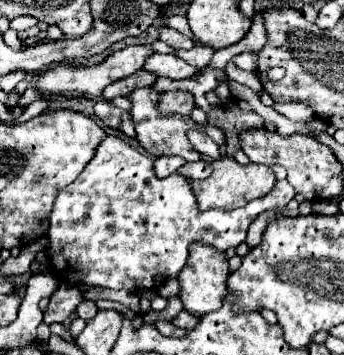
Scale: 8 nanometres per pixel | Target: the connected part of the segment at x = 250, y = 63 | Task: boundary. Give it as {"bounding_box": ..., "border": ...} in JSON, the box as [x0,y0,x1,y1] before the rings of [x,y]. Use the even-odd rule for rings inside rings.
{"bounding_box":[232,53,257,72],"border":[[[242,53],[234,56],[232,61],[241,69],[255,72],[257,69],[257,57],[254,53]]]}

